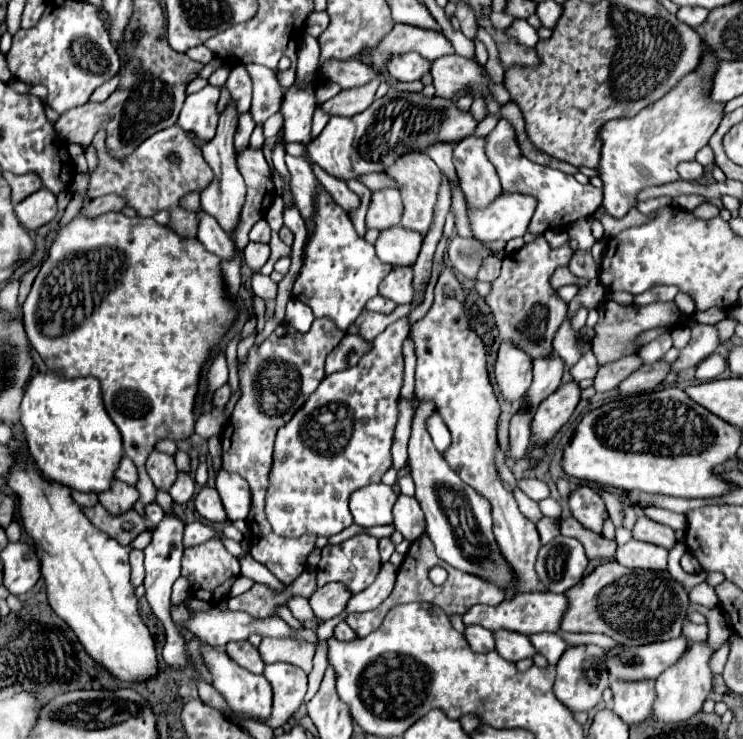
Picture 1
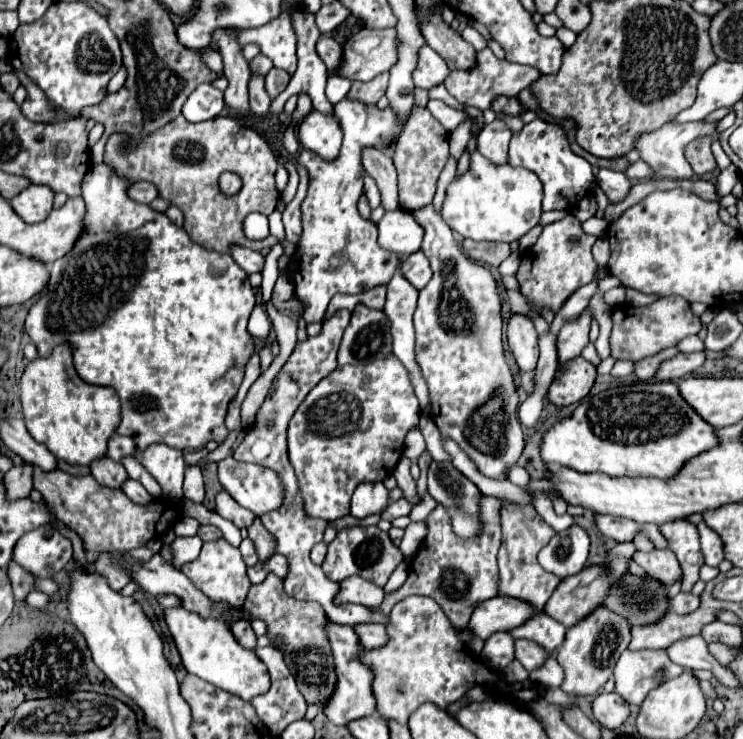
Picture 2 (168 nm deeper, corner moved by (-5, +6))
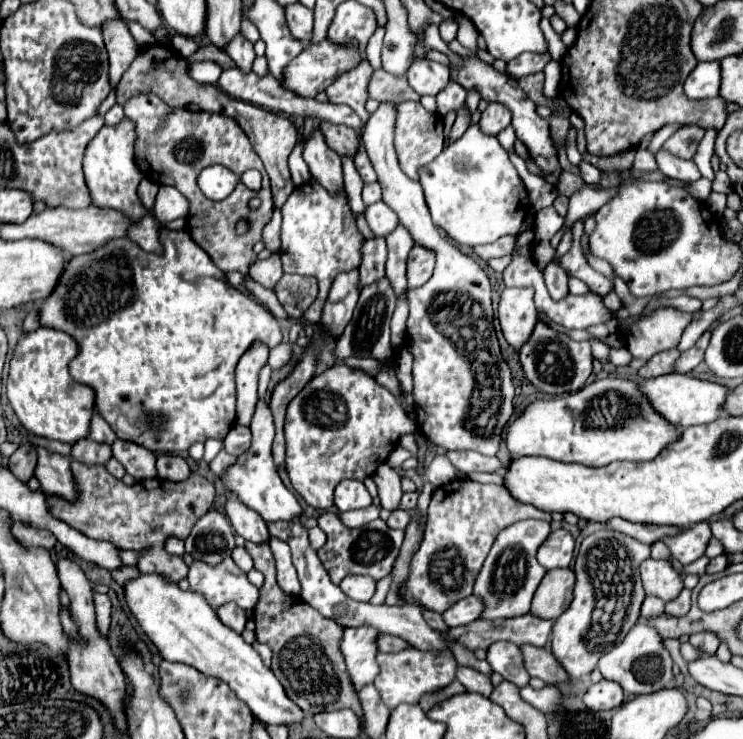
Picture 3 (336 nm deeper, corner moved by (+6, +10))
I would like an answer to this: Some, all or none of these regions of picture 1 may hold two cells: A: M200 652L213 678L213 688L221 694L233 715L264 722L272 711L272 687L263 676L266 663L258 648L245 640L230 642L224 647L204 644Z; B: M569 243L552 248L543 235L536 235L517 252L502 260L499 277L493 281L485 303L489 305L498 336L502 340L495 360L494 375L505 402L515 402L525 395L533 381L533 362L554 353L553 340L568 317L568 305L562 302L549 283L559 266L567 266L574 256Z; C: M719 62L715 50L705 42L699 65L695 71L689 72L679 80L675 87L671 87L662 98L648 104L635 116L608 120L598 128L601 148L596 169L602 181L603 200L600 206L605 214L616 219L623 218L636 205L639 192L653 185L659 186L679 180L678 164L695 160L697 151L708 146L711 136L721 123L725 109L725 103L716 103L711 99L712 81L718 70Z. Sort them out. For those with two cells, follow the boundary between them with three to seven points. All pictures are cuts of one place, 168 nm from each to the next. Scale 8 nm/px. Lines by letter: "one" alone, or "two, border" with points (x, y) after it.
A: two, border (224, 647), (224, 651), (235, 662), (253, 673), (262, 675)
B: two, border (502, 341), (511, 340), (533, 360)
C: one

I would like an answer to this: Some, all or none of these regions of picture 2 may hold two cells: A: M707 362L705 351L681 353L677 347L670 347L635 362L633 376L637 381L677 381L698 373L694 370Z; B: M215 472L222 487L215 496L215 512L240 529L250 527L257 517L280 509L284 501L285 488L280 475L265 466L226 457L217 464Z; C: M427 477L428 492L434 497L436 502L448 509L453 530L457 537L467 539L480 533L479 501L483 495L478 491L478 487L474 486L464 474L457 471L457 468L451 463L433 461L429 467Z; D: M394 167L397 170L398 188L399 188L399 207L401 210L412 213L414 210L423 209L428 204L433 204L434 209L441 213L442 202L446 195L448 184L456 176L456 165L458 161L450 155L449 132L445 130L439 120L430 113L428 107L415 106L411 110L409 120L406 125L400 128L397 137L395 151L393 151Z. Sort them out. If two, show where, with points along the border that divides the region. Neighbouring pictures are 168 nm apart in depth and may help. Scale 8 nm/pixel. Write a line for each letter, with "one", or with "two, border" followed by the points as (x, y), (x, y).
A: two, border (680, 353), (663, 361), (655, 371), (653, 380)
B: two, border (222, 489), (239, 505), (251, 510), (257, 516)
C: one
D: two, border (450, 156), (438, 176), (435, 194), (431, 203)

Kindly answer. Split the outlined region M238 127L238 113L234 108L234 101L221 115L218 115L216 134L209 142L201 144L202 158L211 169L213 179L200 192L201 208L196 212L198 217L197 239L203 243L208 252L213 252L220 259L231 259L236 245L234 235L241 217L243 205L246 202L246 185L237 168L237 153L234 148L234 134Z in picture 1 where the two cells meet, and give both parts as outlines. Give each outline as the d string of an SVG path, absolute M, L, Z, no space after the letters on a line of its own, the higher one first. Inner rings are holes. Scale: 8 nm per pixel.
M229 101L223 113L218 115L218 126L215 136L209 142L201 144L202 158L211 169L213 179L200 192L200 209L206 210L211 214L232 241L234 241L234 229L239 225L241 211L246 202L246 185L243 176L241 176L237 168L237 153L234 148L234 134L237 127L238 113L236 108L234 108L234 101Z
M206 210L197 212L198 226L197 239L203 243L208 252L213 252L220 259L231 259L234 256L236 245L229 239L223 228Z

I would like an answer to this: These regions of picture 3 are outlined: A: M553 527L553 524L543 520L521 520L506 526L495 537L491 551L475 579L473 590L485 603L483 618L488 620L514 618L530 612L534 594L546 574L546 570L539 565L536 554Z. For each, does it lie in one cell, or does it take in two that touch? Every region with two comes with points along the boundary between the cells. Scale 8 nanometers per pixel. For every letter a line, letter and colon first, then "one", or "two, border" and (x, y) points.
A: one

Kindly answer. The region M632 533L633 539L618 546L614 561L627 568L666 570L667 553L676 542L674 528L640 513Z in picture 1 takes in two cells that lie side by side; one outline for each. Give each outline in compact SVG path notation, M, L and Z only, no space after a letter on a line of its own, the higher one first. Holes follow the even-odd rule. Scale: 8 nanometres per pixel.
M640 513L633 526L632 538L637 541L649 542L663 547L668 551L674 546L676 539L674 528L657 523Z
M631 539L618 546L614 561L627 568L666 570L668 550L649 542Z

